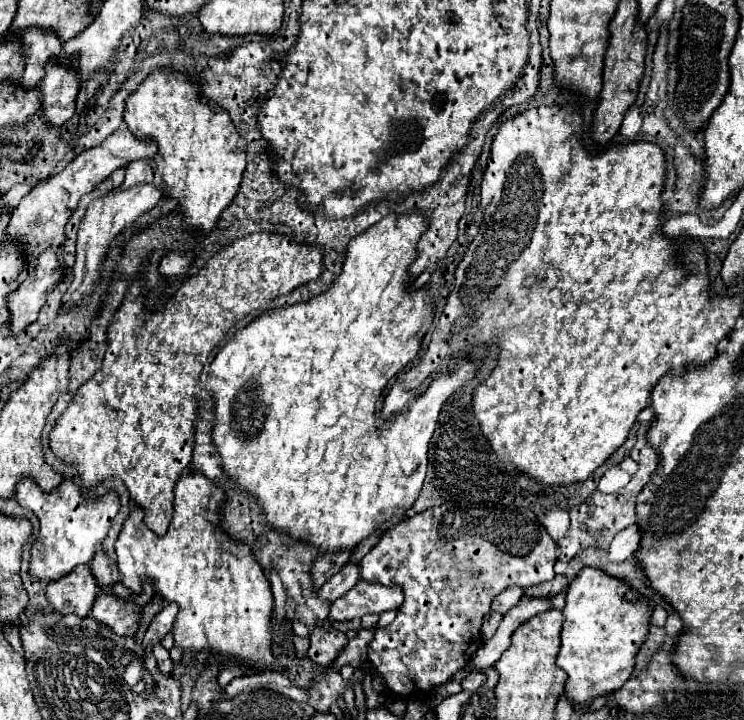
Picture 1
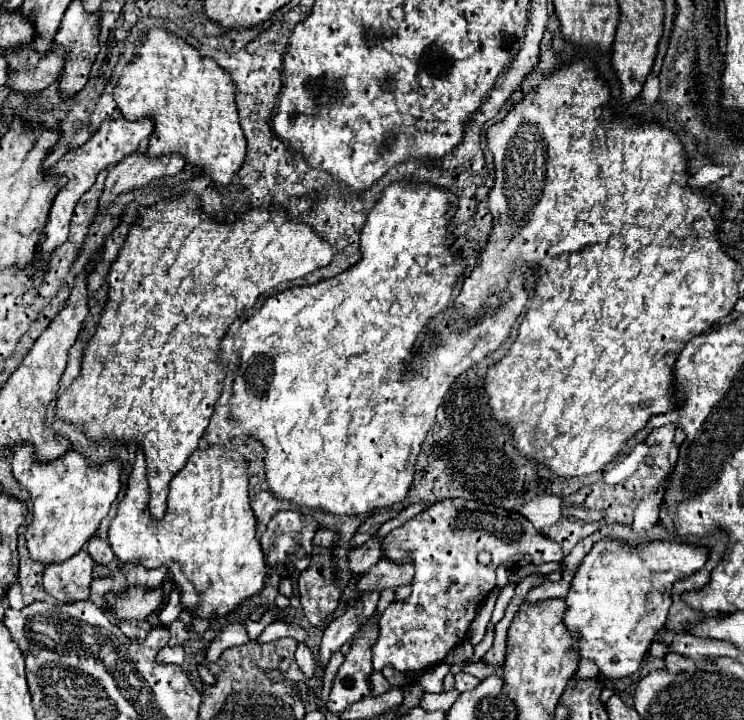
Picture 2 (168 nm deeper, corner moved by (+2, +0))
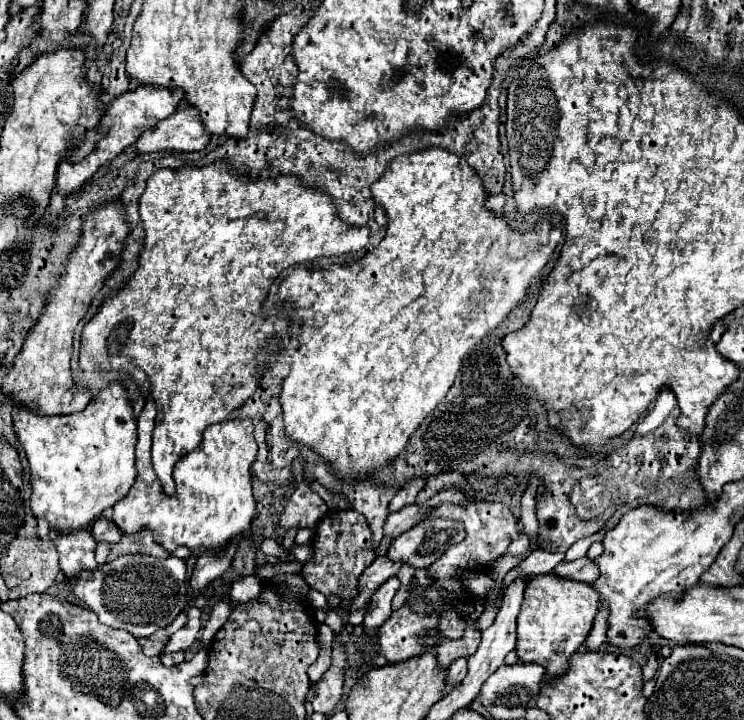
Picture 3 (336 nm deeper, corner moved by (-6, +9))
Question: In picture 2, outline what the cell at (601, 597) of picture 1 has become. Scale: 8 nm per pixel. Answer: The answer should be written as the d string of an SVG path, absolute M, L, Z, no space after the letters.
M600 539L584 557L566 597L564 625L580 631L580 657L594 661L608 679L632 675L672 605L672 585L702 569L708 549L676 541L650 541L630 547L620 539Z

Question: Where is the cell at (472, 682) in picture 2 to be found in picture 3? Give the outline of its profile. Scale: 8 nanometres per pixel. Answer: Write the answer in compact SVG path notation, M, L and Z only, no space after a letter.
M466 658L454 660L454 662L450 664L450 668L448 668L448 674L446 674L446 686L450 686L450 688L458 686L458 684L464 680L466 672L468 672L468 668L466 668Z

